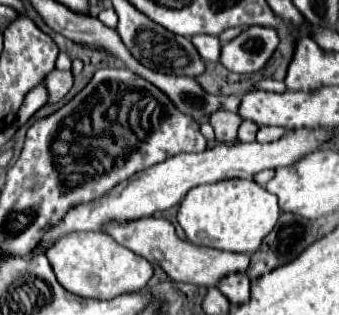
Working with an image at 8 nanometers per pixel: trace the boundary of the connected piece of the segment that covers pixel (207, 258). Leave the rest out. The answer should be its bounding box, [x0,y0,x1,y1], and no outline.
[107,217,249,287]

